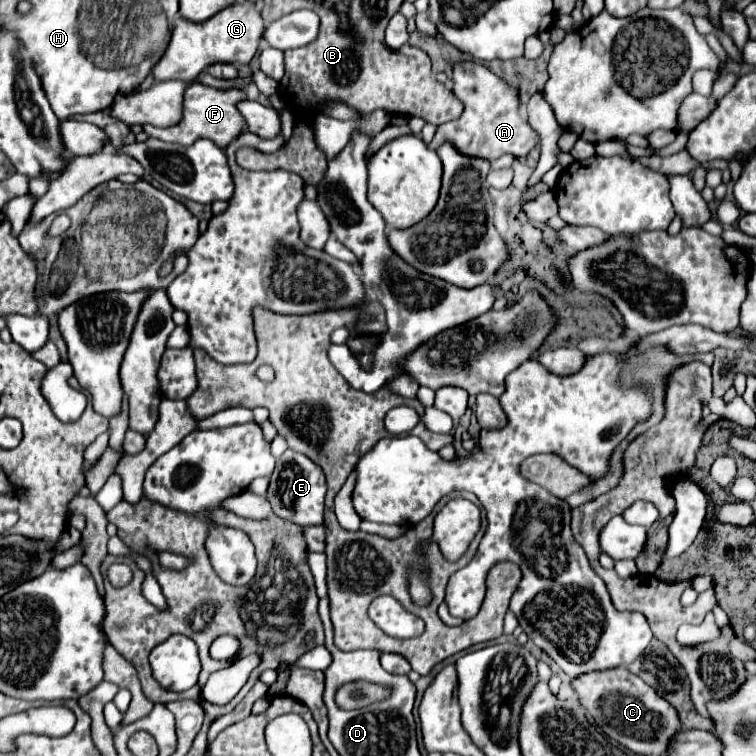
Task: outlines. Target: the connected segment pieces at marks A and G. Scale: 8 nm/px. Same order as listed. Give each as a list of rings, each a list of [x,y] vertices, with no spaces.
[[[475,62],[457,64],[451,74],[455,86],[453,94],[463,104],[463,114],[457,120],[451,120],[437,128],[429,148],[437,150],[443,142],[451,142],[459,154],[467,154],[469,158],[495,160],[501,154],[527,156],[529,150],[537,144],[537,132],[519,116],[519,96],[517,88],[505,84],[485,66]]]
[[[237,2],[233,6],[227,6],[225,10],[217,12],[213,18],[199,24],[185,18],[177,18],[173,26],[171,42],[163,58],[155,64],[155,70],[151,70],[151,76],[155,82],[165,82],[165,80],[193,82],[199,72],[203,72],[207,66],[215,62],[249,64],[257,54],[263,30],[265,30],[265,22],[261,14],[255,10],[255,4],[251,2]]]

